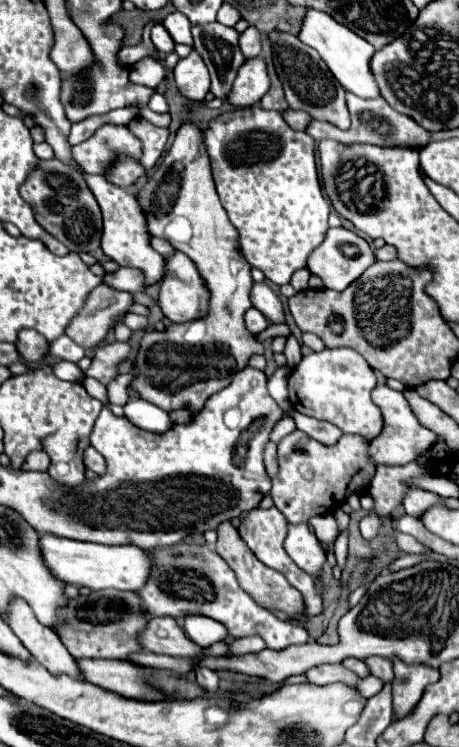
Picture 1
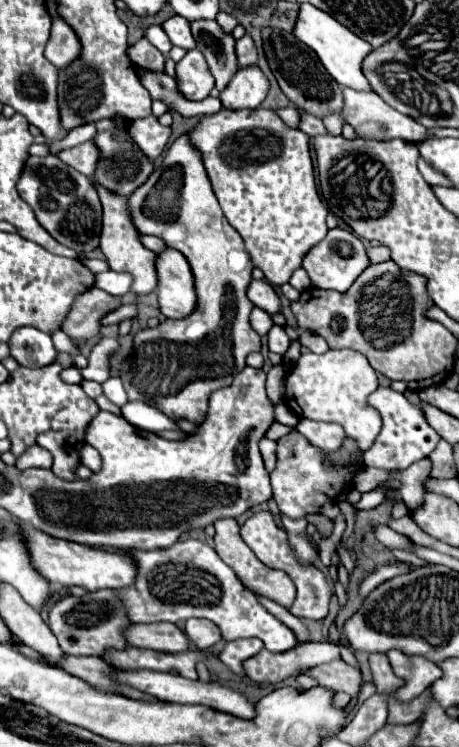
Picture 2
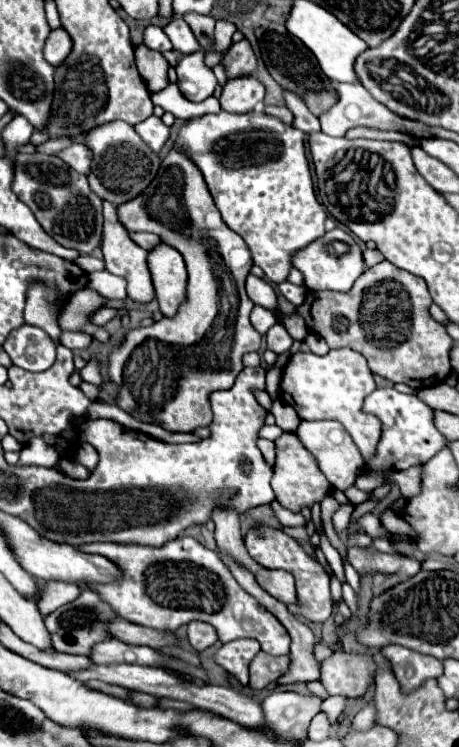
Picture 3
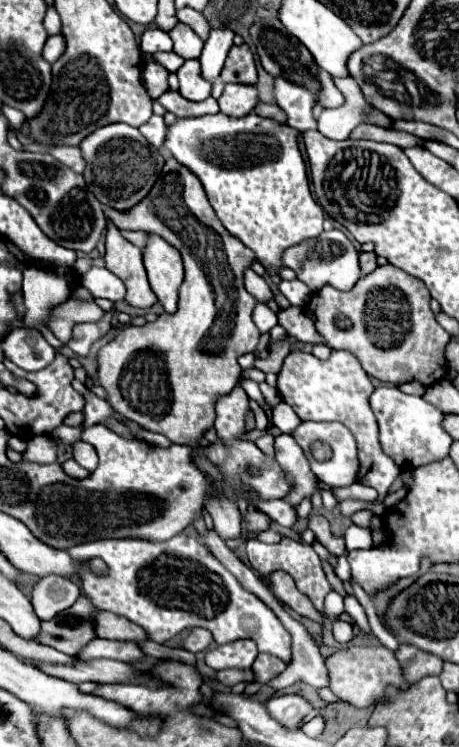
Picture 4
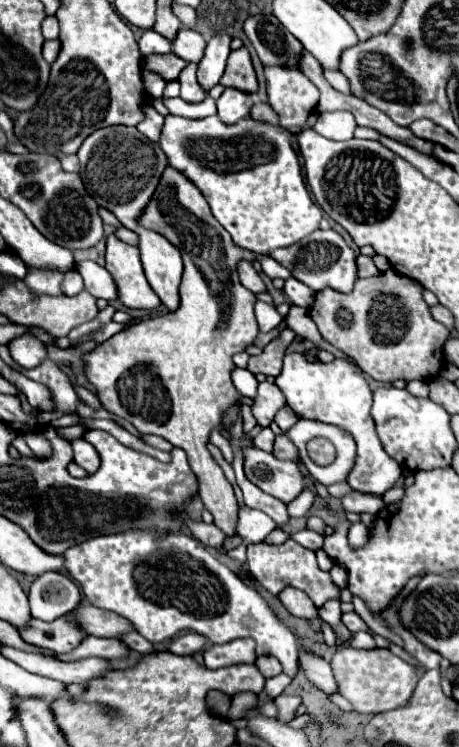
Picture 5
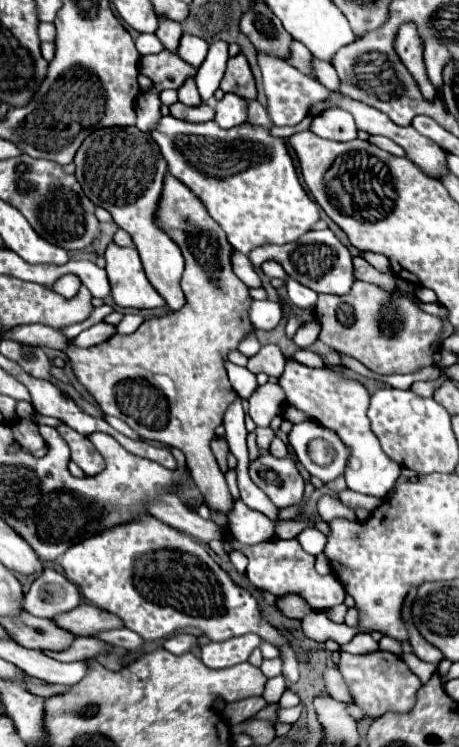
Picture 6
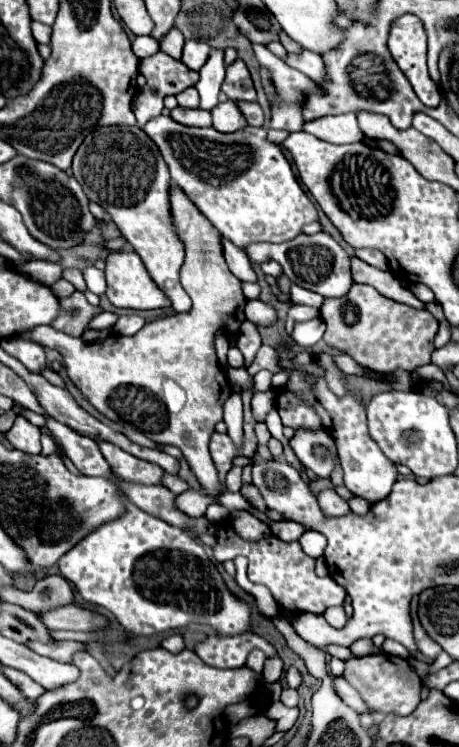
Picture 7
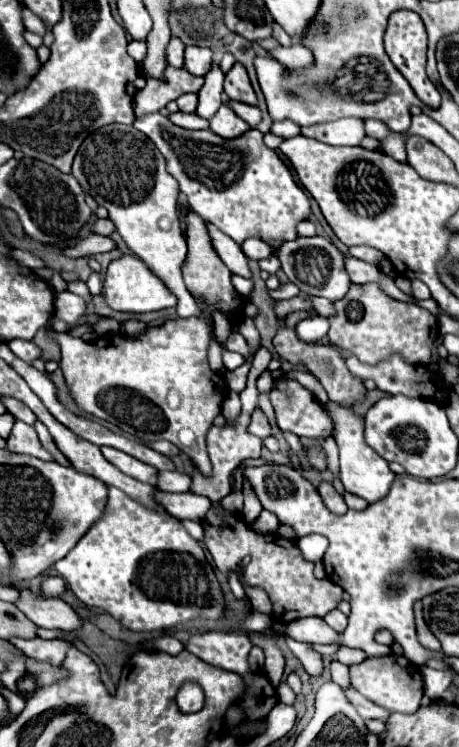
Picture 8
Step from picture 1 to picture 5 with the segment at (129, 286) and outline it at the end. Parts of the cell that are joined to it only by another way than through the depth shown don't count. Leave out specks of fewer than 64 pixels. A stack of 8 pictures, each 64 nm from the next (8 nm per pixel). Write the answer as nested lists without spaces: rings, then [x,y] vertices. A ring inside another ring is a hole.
[[[82,260],[82,262],[74,264],[74,270],[80,272],[80,276],[84,278],[84,288],[94,298],[116,300],[116,286],[112,282],[112,276],[106,272],[106,268],[98,266],[92,260]]]

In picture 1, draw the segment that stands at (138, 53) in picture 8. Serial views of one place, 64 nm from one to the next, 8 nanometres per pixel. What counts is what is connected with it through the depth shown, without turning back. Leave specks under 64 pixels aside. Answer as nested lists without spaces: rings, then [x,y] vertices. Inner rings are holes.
[[[162,24],[152,26],[152,42],[162,54],[170,54],[174,50],[174,40],[170,38],[170,34],[166,32],[166,28]]]

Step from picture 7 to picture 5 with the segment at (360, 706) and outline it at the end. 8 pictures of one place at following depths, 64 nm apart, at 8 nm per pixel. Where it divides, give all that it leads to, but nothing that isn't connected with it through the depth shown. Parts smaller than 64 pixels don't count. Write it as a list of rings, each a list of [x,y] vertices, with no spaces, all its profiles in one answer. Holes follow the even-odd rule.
[[[302,652],[300,666],[304,668],[308,680],[312,680],[322,692],[326,692],[328,696],[338,694],[338,684],[336,684],[336,678],[332,674],[332,666],[328,662],[324,662],[322,658],[318,658],[310,652]]]

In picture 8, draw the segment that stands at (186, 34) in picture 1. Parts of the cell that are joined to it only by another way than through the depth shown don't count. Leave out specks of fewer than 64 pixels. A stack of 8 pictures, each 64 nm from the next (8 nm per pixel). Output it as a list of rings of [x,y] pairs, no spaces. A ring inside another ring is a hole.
[[[188,46],[186,48],[186,64],[184,68],[194,74],[194,76],[206,76],[210,68],[214,66],[214,54],[208,48],[198,48],[198,46]]]

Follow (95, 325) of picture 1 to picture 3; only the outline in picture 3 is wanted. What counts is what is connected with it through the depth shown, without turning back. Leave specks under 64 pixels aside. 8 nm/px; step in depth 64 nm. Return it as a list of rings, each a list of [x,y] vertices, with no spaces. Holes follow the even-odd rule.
[[[82,288],[78,292],[74,292],[68,298],[68,304],[64,304],[62,314],[58,318],[60,328],[64,330],[72,330],[72,332],[80,332],[80,328],[90,322],[90,314],[100,308],[104,304],[104,298],[90,290],[90,288]]]

